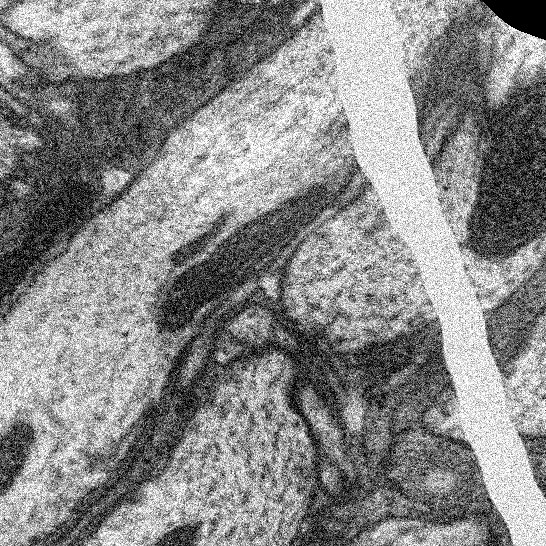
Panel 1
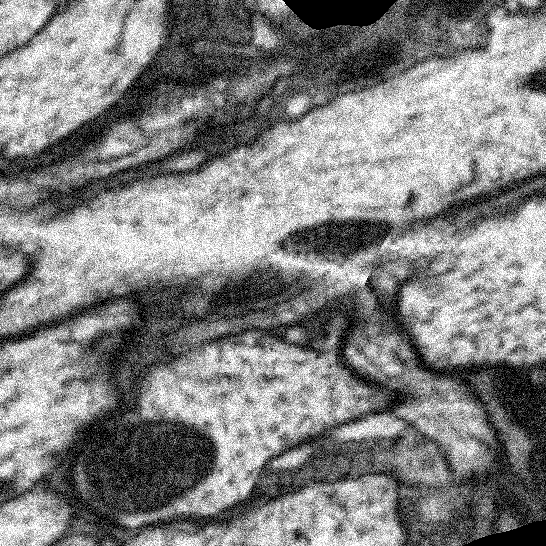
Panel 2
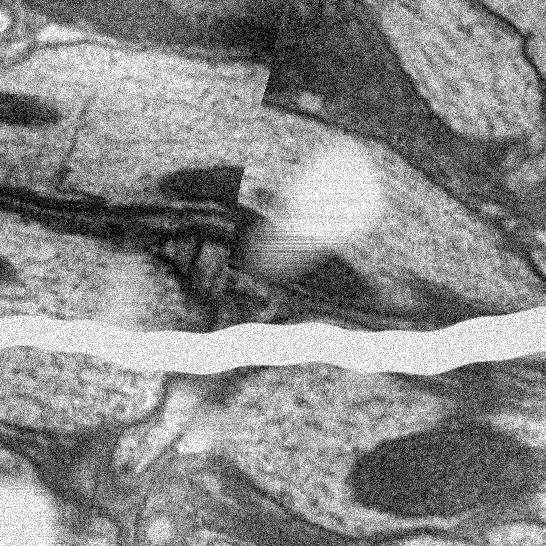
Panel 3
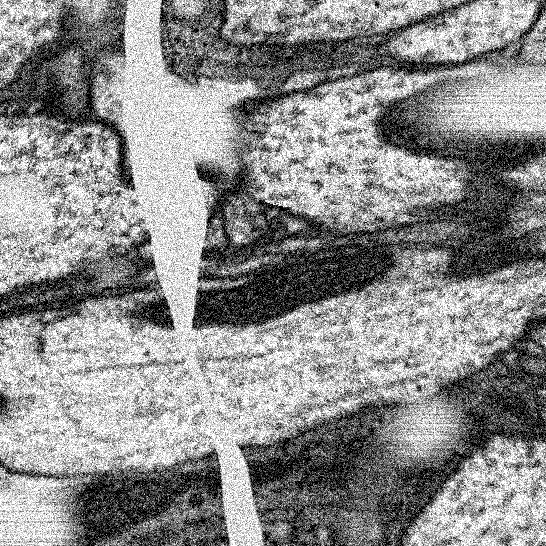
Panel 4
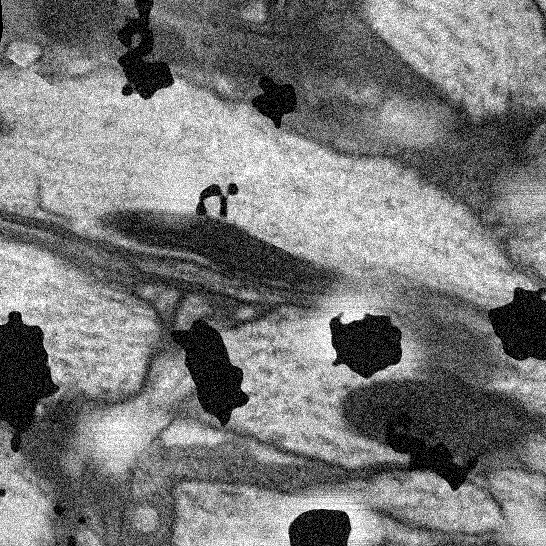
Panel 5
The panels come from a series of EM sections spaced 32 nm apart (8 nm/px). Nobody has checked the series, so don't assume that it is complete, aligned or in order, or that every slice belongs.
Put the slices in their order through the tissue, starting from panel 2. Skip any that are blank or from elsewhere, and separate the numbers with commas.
2, 5, 4, 3, 1

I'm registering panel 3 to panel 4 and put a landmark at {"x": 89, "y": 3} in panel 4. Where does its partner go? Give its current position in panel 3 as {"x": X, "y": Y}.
{"x": 97, "y": 543}

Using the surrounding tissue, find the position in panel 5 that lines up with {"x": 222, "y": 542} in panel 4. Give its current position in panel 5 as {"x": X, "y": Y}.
{"x": 236, "y": 4}

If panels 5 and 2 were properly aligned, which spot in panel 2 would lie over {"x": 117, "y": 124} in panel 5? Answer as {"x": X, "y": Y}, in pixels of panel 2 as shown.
{"x": 405, "y": 120}

